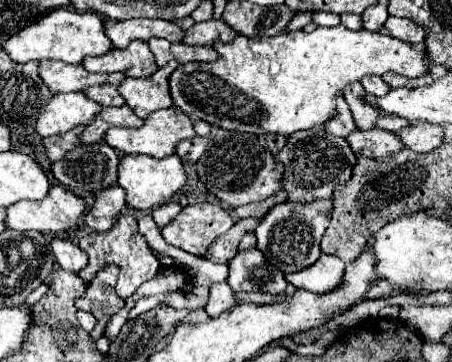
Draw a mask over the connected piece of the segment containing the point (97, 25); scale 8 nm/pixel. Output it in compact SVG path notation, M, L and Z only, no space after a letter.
M57 8L43 16L41 20L25 26L11 38L3 42L3 50L13 62L29 60L61 60L67 64L81 64L85 56L101 56L111 50L111 40L103 32L103 20L95 12L75 12L67 8Z

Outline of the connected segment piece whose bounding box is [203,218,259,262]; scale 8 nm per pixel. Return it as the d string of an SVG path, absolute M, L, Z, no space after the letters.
M245 218L245 220L237 220L223 236L219 236L219 240L215 240L215 244L211 244L211 248L207 250L207 254L203 258L207 258L209 262L229 262L235 252L237 246L241 242L241 238L245 236L247 230L255 230L259 218Z

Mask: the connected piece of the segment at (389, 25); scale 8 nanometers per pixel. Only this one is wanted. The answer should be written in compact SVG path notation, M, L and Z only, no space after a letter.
M395 16L387 18L381 32L387 36L391 34L393 38L403 40L407 44L417 44L417 42L423 42L423 38L425 38L425 30L419 24L407 20L407 18L395 18Z

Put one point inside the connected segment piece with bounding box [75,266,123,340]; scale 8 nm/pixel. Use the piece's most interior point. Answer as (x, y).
(100, 299)

